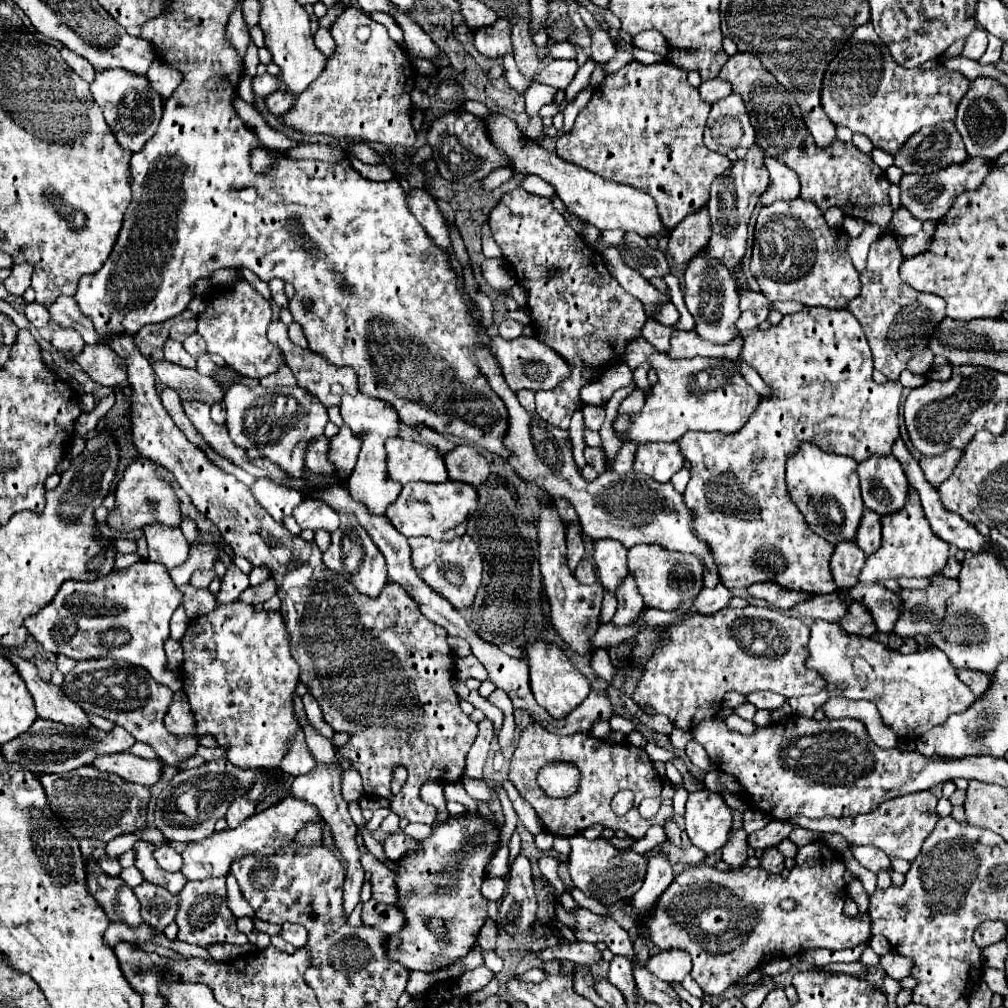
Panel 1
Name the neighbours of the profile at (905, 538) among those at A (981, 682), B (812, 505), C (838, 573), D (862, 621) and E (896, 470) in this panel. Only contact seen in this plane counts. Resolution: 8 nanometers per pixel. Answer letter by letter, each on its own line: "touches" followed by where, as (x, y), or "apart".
A: apart
B: apart
C: touches (861, 568)
D: apart
E: touches (899, 506)

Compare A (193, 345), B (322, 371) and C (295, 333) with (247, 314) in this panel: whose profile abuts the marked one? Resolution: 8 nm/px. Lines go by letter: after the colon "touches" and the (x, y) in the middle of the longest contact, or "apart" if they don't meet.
A: touches (203, 339)
B: touches (274, 344)
C: apart

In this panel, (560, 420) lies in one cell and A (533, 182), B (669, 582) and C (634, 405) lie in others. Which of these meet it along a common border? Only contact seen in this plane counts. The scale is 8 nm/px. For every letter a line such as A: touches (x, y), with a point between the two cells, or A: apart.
A: touches (533, 192)
B: apart
C: apart

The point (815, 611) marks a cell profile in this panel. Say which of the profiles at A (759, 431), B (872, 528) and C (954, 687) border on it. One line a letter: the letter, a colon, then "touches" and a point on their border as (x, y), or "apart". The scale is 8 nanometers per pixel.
A: touches (824, 593)
B: apart
C: touches (826, 621)

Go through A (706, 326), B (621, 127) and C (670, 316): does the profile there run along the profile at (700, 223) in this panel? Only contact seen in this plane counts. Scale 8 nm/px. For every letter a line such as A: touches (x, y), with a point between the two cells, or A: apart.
A: touches (694, 257)
B: touches (687, 215)
C: apart

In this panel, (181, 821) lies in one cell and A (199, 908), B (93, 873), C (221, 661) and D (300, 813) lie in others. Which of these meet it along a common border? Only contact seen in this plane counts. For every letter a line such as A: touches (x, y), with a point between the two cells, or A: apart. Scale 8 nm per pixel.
A: apart
B: apart
C: touches (244, 768)
D: touches (201, 838)

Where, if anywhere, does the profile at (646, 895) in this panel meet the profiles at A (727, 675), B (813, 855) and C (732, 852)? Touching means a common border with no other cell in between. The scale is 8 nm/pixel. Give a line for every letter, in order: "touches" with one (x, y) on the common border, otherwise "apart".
A: apart
B: touches (657, 899)
C: apart

